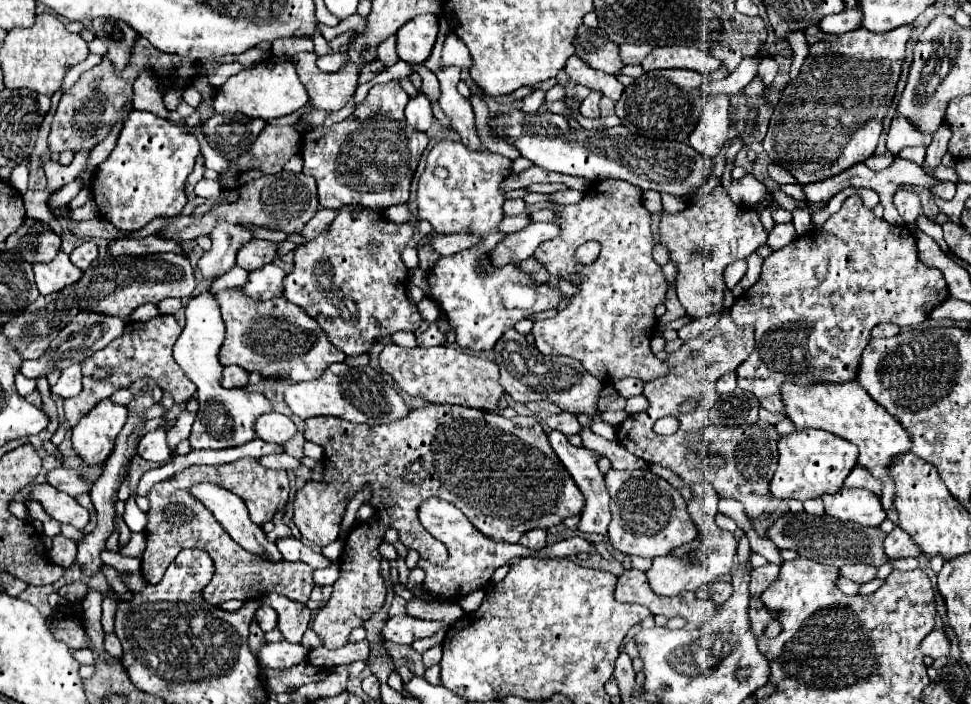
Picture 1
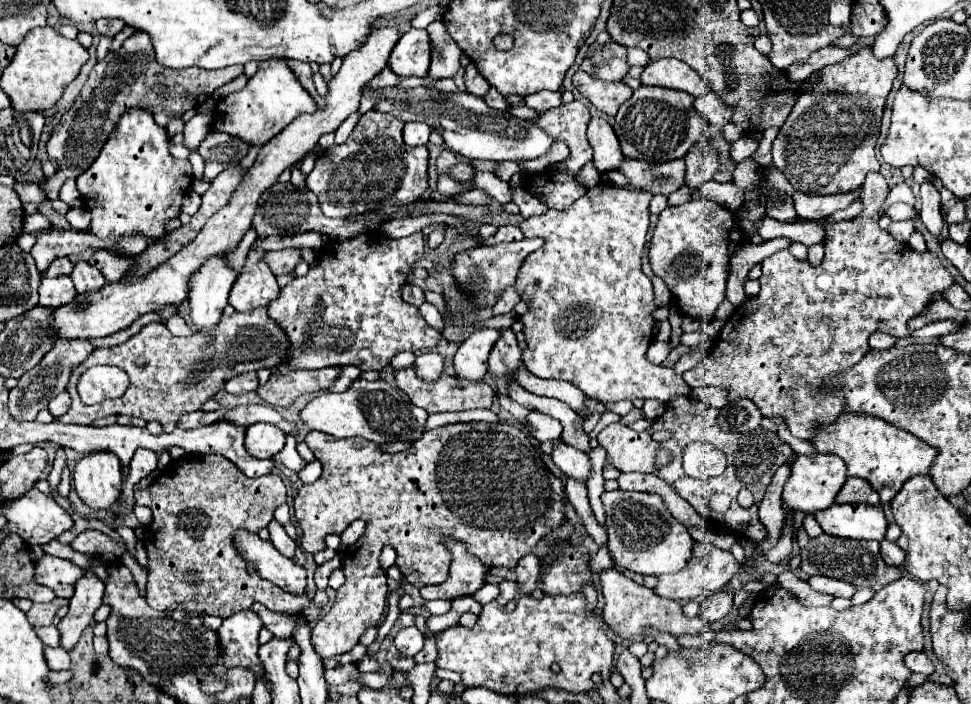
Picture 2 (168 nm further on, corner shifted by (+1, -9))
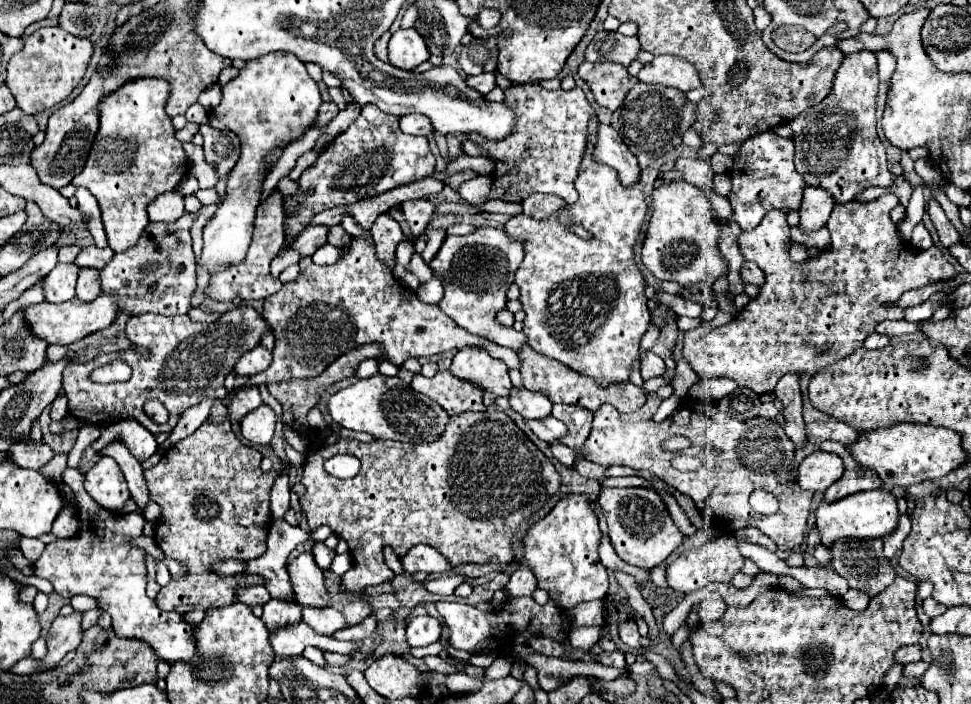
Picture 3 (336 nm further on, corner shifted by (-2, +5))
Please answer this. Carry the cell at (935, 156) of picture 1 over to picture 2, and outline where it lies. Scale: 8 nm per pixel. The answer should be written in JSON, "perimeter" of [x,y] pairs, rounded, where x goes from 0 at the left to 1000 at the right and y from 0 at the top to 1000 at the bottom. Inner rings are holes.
{"perimeter":[[[953,259],[949,264],[949,315],[955,321],[955,327],[967,338],[969,327],[971,327],[971,304],[969,304],[969,284],[967,284],[967,273],[963,270],[963,264],[959,259]]]}

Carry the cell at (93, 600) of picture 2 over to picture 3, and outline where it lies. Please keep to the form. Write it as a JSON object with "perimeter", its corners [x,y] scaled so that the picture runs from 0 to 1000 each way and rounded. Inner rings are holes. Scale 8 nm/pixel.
{"perimeter":[[[76,866],[72,875],[60,875],[47,903],[49,912],[49,929],[45,935],[45,952],[54,952],[60,946],[60,940],[72,926],[78,923],[84,909],[84,881],[87,869]]]}

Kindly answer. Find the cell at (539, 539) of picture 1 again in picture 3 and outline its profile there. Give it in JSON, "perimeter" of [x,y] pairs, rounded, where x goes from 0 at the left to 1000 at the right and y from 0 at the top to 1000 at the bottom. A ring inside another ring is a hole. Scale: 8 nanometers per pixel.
{"perimeter":[[[536,798],[533,810],[525,818],[521,835],[527,847],[548,847],[548,841],[552,838],[552,818],[548,815],[546,804]]]}

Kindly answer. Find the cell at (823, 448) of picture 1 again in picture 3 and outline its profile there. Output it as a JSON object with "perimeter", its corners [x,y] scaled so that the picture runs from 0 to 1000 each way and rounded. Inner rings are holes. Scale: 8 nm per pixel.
{"perimeter":[[[840,639],[832,645],[822,665],[822,688],[834,699],[849,699],[869,670],[869,656],[863,645]]]}

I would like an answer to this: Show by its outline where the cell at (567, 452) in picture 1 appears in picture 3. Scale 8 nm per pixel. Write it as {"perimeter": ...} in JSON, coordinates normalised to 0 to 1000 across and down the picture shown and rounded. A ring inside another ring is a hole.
{"perimeter":[[[564,591],[560,597],[542,597],[542,599],[548,608],[548,614],[560,628],[573,628],[573,625],[579,625],[585,616],[583,602],[573,597],[571,591]]]}

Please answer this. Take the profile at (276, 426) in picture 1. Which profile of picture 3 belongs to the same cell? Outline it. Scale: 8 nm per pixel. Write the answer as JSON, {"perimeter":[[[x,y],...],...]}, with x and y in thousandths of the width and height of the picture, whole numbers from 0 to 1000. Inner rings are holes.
{"perimeter":[[[270,574],[268,580],[255,585],[249,597],[249,619],[262,631],[278,631],[284,605],[284,588],[278,577]]]}

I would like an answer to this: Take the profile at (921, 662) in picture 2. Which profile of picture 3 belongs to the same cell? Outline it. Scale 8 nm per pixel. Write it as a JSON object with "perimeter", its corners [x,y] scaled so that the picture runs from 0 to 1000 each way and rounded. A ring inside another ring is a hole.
{"perimeter":[[[947,915],[929,918],[923,926],[923,940],[927,940],[927,943],[937,943],[937,940],[945,940],[945,938],[950,938],[950,920],[947,920]]]}

